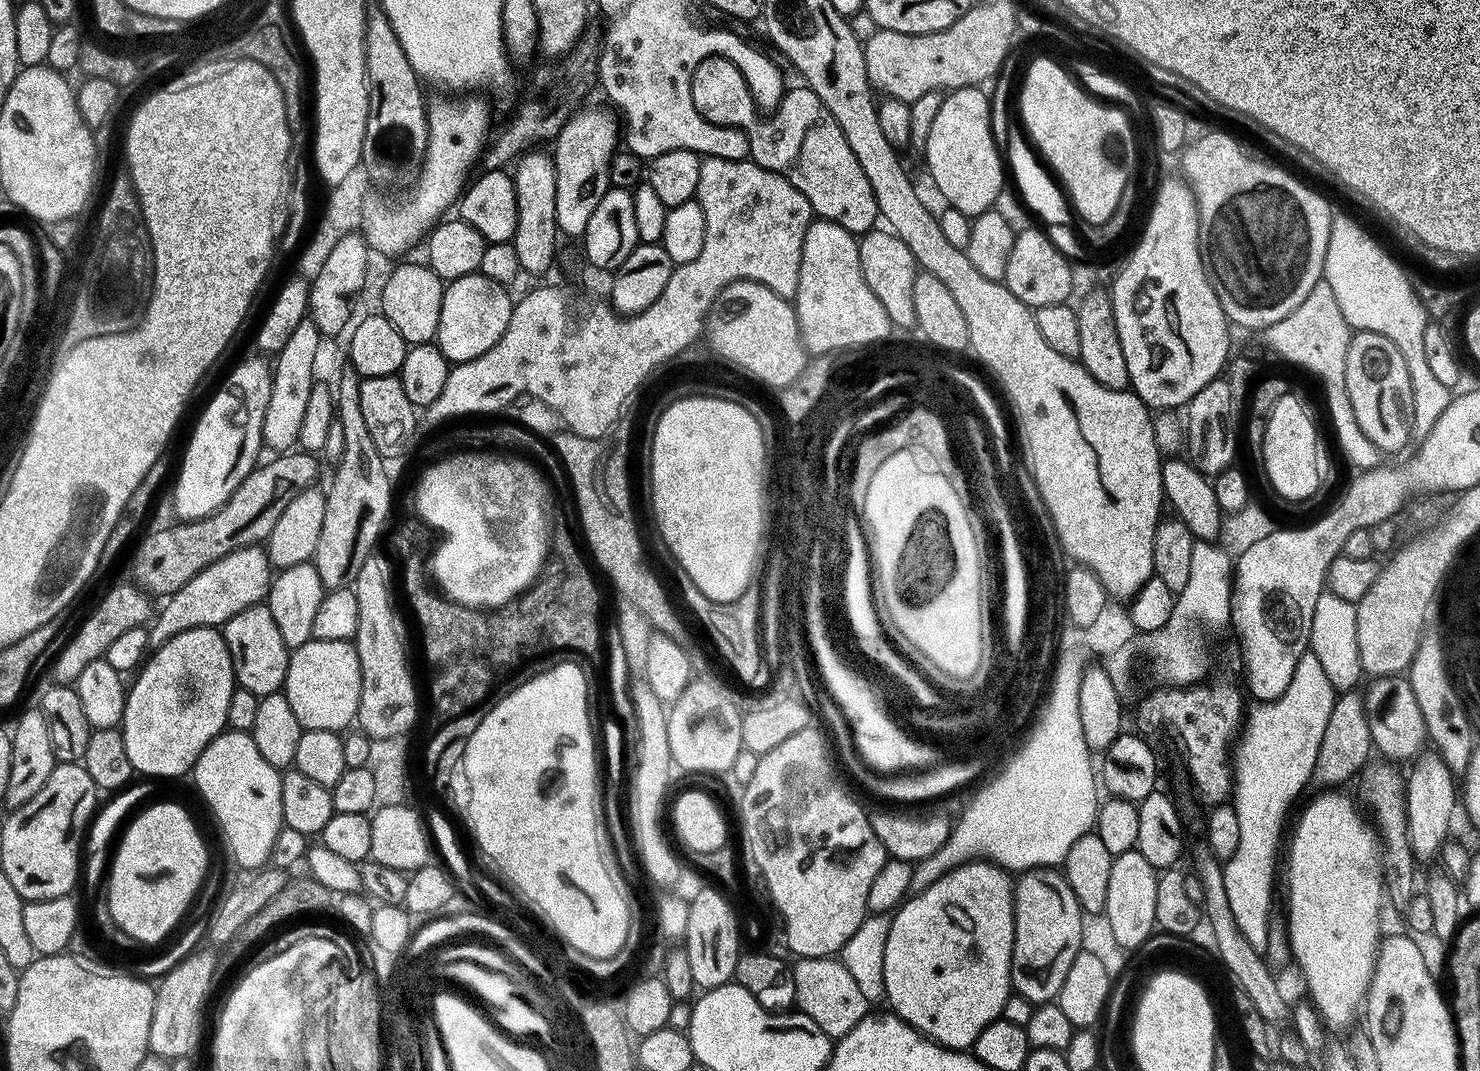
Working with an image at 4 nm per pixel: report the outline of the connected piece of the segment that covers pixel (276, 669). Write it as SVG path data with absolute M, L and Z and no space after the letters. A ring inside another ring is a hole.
M261 602L234 614L234 618L222 625L222 635L239 687L250 690L250 694L258 697L269 696L283 689L290 649L286 642L282 642L282 633L274 623L267 603Z

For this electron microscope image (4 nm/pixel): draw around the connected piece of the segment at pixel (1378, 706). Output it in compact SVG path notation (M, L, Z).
M1399 674L1378 676L1371 683L1368 693L1364 692L1362 697L1364 707L1367 709L1375 751L1377 753L1380 751L1384 755L1381 757L1392 762L1400 762L1396 760L1415 761L1425 751L1424 744L1426 746L1428 734L1410 682Z

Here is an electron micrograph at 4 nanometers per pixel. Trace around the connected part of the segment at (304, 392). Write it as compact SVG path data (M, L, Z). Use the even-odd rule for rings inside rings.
M305 318L280 352L275 353L270 402L266 406L264 419L264 444L277 448L277 453L289 451L298 441L298 430L302 430L302 417L306 415L306 402L310 402L310 390L314 383L314 354L321 339L314 322Z

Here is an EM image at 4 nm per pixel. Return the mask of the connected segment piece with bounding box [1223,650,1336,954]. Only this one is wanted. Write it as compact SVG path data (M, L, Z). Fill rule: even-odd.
M1311 650L1304 652L1286 693L1276 700L1255 703L1254 708L1247 711L1232 752L1232 805L1241 833L1237 849L1225 861L1223 878L1234 922L1250 946L1261 954L1266 952L1268 944L1276 856L1282 844L1286 814L1304 786L1313 779L1318 750L1335 699L1335 688L1320 660Z

